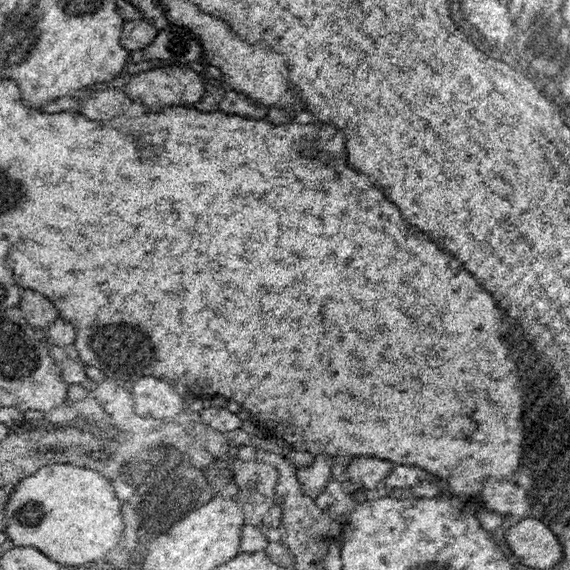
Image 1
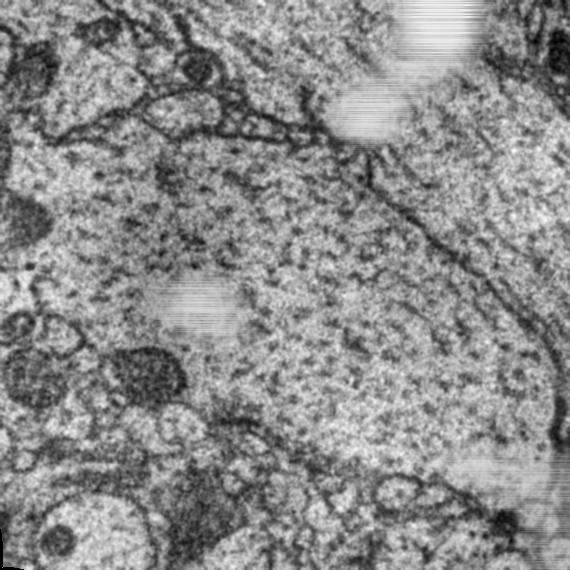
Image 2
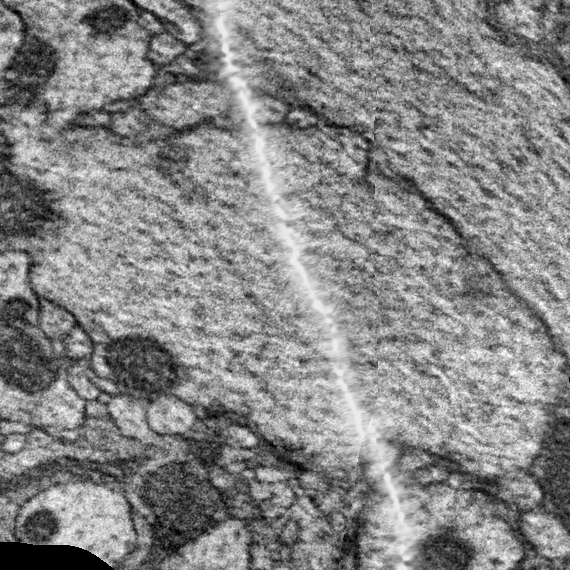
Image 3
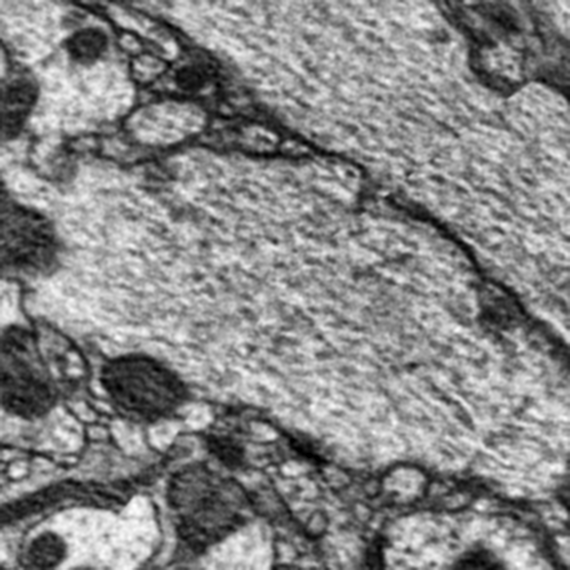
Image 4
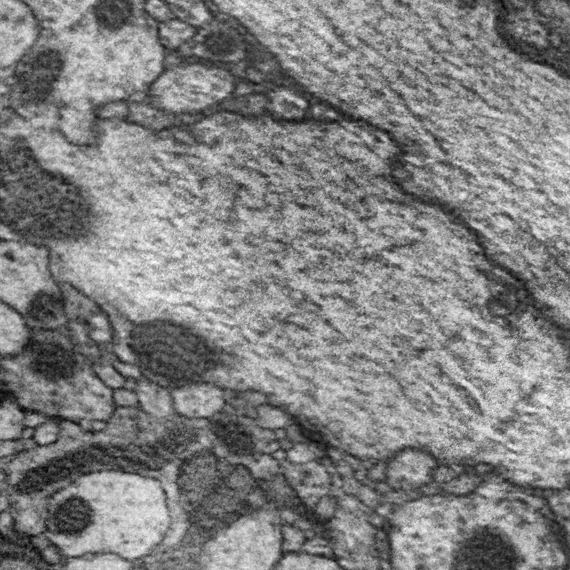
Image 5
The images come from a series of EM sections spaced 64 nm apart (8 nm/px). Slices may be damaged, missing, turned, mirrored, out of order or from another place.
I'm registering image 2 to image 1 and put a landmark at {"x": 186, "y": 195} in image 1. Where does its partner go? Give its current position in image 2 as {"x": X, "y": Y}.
{"x": 209, "y": 220}

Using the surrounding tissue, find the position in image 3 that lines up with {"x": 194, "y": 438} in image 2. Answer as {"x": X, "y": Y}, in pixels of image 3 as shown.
{"x": 183, "y": 430}

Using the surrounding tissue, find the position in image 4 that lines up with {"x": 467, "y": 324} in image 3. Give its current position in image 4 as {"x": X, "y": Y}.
{"x": 486, "y": 348}

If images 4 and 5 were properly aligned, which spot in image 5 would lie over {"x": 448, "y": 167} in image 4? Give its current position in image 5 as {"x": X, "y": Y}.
{"x": 456, "y": 152}

